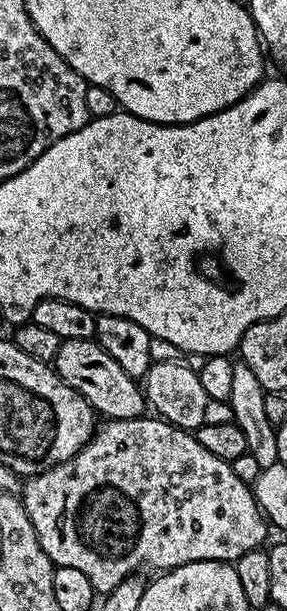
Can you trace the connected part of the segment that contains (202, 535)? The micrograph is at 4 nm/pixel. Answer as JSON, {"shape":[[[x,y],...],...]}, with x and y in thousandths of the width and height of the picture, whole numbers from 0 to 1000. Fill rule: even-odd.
{"shape":[[[495,681],[456,687],[415,687],[411,684],[369,689],[366,699],[341,702],[310,723],[261,746],[192,766],[157,769],[143,776],[111,777],[84,791],[80,820],[94,831],[94,845],[108,845],[108,858],[122,858],[122,877],[136,877],[136,890],[150,890],[150,903],[185,918],[188,928],[265,930],[303,941],[303,949],[338,966],[341,974],[383,972],[404,959],[429,956],[436,946],[502,935],[502,926],[523,926],[533,936],[606,933],[655,920],[794,920],[822,923],[847,903],[913,899],[927,892],[923,879],[934,877],[941,863],[930,849],[895,828],[871,791],[833,786],[819,779],[801,758],[763,753],[763,746],[721,740],[707,727],[693,727],[683,709],[631,704],[620,697],[599,697],[557,681]],[[547,874],[589,874],[589,887],[533,887]]]}

